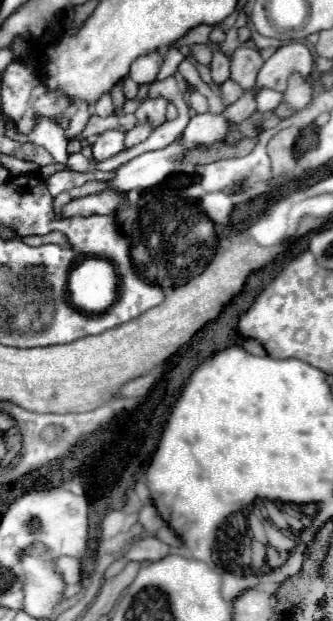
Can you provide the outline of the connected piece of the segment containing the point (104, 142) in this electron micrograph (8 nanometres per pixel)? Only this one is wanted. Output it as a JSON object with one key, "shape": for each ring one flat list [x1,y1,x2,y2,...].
{"shape":[[109,130,109,132,101,134,91,148,93,150,93,160,101,162,101,160,107,160,107,158,119,154,125,148,123,146,123,136,125,134,119,132,119,130]]}

